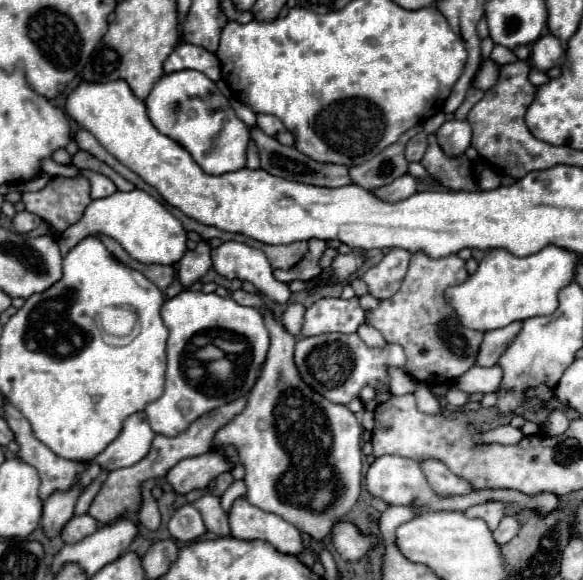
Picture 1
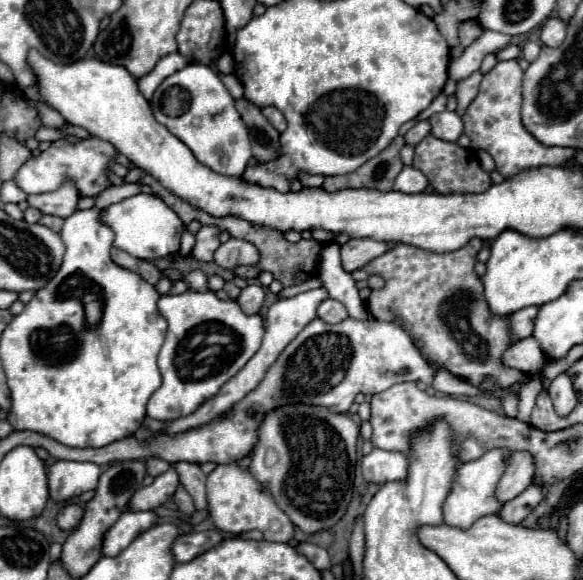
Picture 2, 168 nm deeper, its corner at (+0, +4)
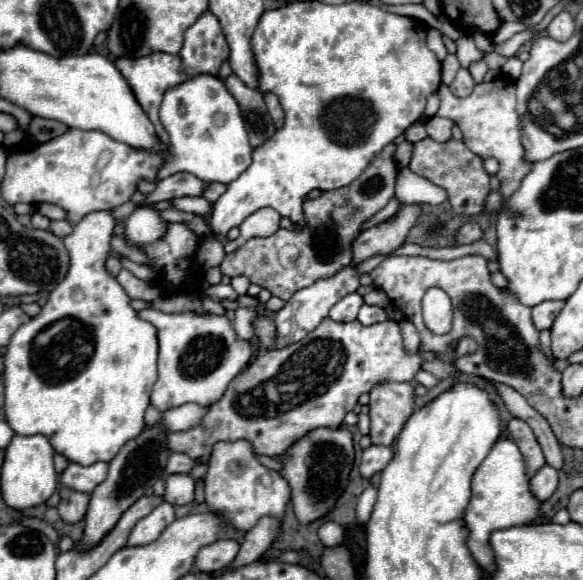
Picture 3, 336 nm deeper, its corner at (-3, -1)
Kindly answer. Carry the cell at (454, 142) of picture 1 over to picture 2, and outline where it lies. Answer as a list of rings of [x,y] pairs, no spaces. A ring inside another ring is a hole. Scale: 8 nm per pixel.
[[[443,111],[431,115],[429,125],[431,125],[431,133],[443,141],[457,141],[457,137],[463,133],[463,121],[455,111]]]

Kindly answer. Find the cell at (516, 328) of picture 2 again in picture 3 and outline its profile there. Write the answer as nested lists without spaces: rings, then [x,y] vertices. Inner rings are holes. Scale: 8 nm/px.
[[[542,302],[532,308],[532,320],[538,330],[548,330],[552,326],[552,320],[562,310],[564,302]]]

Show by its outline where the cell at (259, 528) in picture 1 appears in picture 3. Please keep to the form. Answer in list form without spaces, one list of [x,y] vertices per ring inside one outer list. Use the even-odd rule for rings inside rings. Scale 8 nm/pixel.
[[[246,440],[214,444],[204,484],[208,510],[238,530],[248,532],[262,516],[272,516],[278,522],[284,520],[290,486],[276,470],[268,470],[256,460],[250,442]]]

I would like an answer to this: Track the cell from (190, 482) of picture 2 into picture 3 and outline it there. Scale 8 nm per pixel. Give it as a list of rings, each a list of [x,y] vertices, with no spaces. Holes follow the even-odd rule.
[[[172,454],[166,464],[166,474],[190,474],[194,464],[196,462],[186,454]]]

